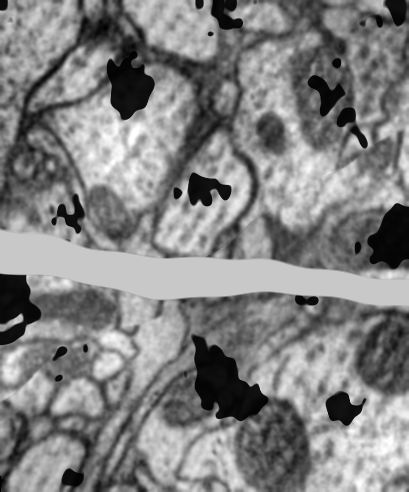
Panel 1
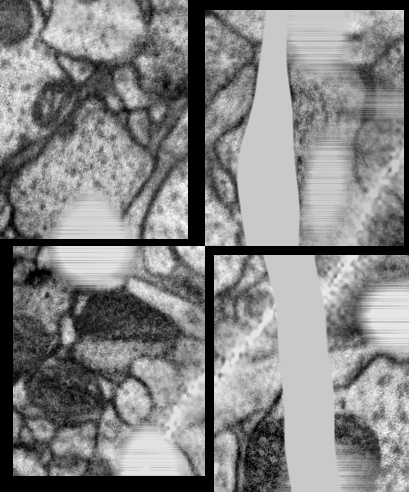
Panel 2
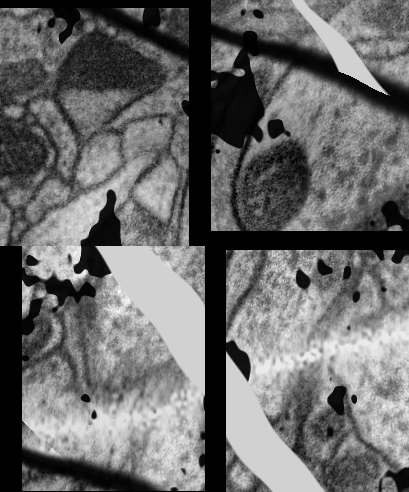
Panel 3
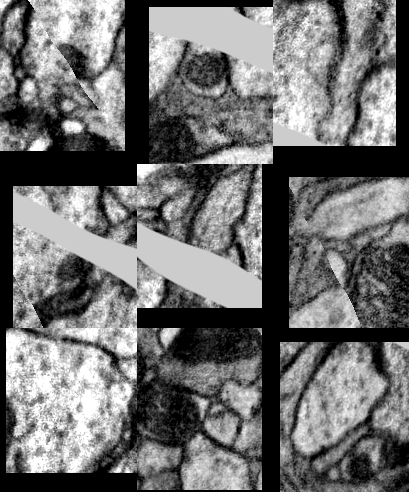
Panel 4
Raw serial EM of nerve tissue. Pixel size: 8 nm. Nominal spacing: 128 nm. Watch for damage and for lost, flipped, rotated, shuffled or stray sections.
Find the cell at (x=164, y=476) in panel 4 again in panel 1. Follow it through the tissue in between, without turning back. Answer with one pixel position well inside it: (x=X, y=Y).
(x=76, y=424)

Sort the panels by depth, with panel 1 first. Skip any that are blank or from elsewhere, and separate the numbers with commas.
1, 4, 2, 3

